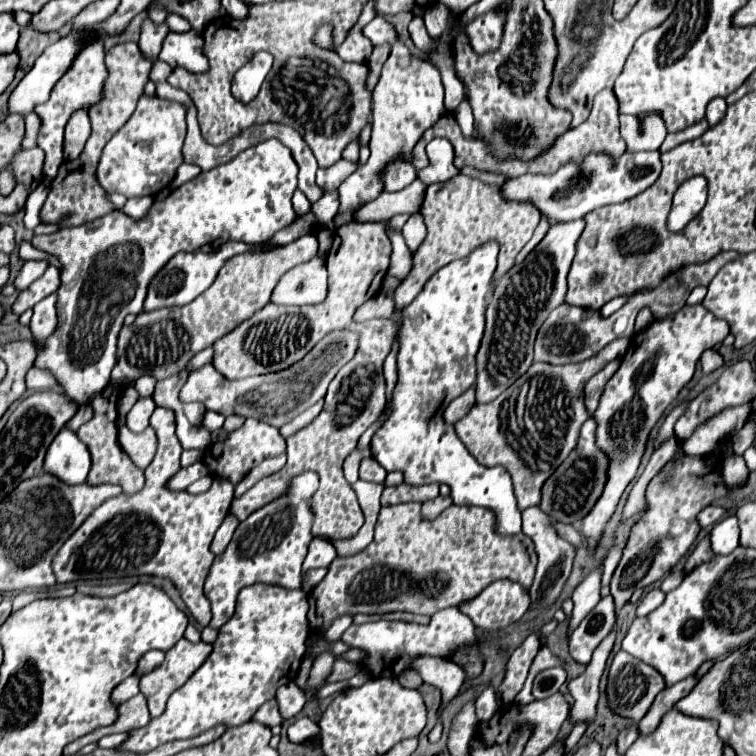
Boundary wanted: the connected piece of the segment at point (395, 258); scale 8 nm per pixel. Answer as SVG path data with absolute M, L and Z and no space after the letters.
M387 228L387 234L393 242L393 252L391 252L391 264L389 264L389 274L397 276L399 280L403 280L409 272L409 266L411 266L411 250L407 248L401 232L391 232Z

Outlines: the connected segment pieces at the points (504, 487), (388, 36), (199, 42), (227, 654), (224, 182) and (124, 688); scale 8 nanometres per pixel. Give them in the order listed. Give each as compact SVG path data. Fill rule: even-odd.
M487 242L471 256L443 266L431 276L423 292L417 294L417 298L407 308L403 308L401 330L397 336L397 384L387 406L387 420L373 434L371 454L387 472L403 472L407 484L447 484L451 488L451 498L455 504L491 508L493 512L497 512L497 532L517 534L521 532L521 510L517 508L509 472L501 466L485 468L477 464L465 444L461 444L461 440L457 438L455 426L447 424L443 418L445 402L461 396L475 382L475 354L485 328L485 296L491 292L491 278L497 268L497 252L499 246L495 242Z
M375 16L375 18L363 28L363 32L365 32L365 36L367 36L375 46L381 46L381 44L393 46L395 42L399 42L397 30L395 30L383 16Z
M197 30L189 32L169 32L163 40L163 48L159 52L159 60L169 66L185 66L191 72L205 72L207 58L203 56L203 36Z
M253 584L243 588L237 598L235 614L219 628L213 652L205 664L169 696L161 716L153 718L145 728L129 732L117 750L151 752L161 744L199 736L215 726L235 728L249 722L263 702L275 698L279 686L295 680L307 648L307 610L309 602L303 590L277 588L277 584Z
M271 138L247 148L231 162L201 172L193 180L175 188L165 200L155 202L143 220L133 220L131 216L115 210L77 228L63 228L47 236L35 236L31 244L37 250L53 254L61 262L61 284L57 290L59 328L45 342L45 350L37 356L35 366L49 368L57 376L67 398L75 400L77 404L87 404L91 396L103 390L109 382L109 374L115 364L117 334L127 314L139 314L143 310L145 292L153 276L157 276L157 272L161 272L161 268L177 252L197 252L203 246L205 252L213 252L229 240L261 244L279 230L289 228L297 220L297 214L291 206L291 196L295 190L297 164L289 148L285 148L277 138Z
M129 676L125 682L121 682L115 690L113 690L113 704L123 704L125 700L133 698L137 694L137 676ZM135 680L135 682L129 682Z

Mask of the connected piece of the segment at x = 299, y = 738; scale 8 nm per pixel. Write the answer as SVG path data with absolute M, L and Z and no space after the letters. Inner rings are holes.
M305 716L305 718L295 720L295 722L289 726L287 734L289 734L291 742L305 742L305 740L309 740L309 738L313 738L313 736L319 736L319 726Z

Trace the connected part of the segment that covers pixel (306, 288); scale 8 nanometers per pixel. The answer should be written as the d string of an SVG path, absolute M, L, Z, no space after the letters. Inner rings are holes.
M315 256L313 260L291 268L273 290L273 302L281 306L303 306L319 304L327 294L327 272L325 258Z

